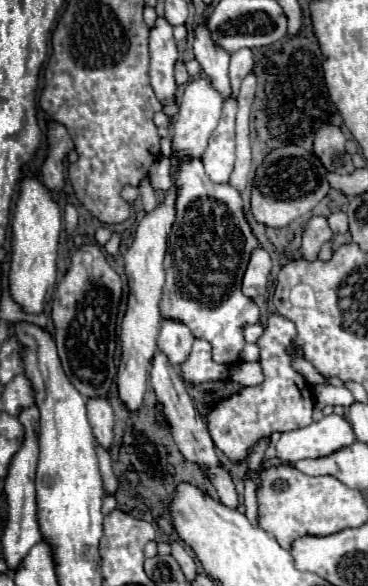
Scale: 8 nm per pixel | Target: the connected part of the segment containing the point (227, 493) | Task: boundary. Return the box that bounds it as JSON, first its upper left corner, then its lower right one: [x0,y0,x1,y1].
[150,351,238,507]

